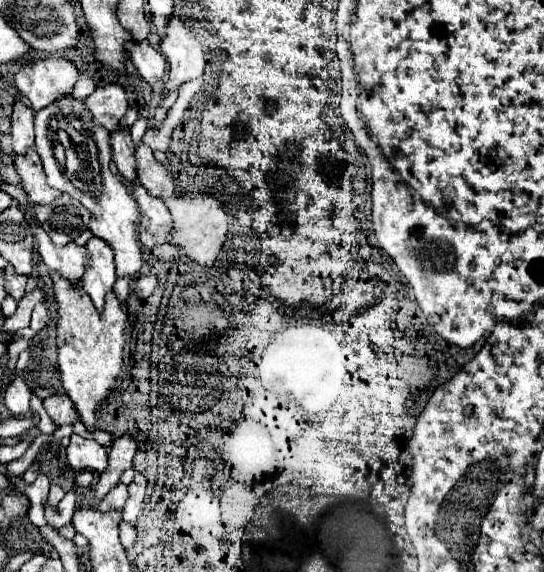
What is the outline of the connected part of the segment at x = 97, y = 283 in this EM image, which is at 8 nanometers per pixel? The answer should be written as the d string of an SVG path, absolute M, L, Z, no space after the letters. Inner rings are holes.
M92 237L84 247L90 251L90 263L86 263L86 275L82 275L82 287L92 297L94 305L102 311L104 295L108 289L112 289L117 279L114 251L110 251L110 245L98 237Z

